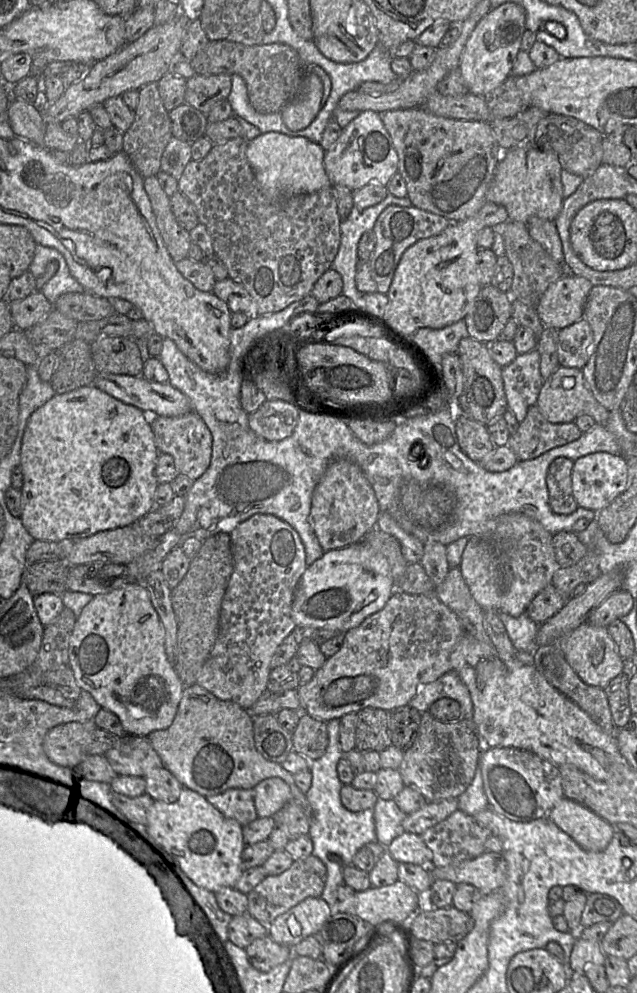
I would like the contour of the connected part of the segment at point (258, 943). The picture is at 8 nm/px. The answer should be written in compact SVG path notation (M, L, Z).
M269 935L253 940L245 951L253 967L262 972L268 972L294 955L292 947L275 942Z

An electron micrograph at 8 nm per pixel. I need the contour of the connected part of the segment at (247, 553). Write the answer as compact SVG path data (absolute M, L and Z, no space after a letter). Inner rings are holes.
M255 514L238 524L232 530L232 532L229 533L229 535L231 539L231 551L233 555L233 571L231 573L220 608L220 627L218 636L208 659L201 669L196 683L214 694L217 698L224 701L235 702L242 708L249 710L258 700L258 698L267 690L268 679L271 672L271 659L277 647L296 626L294 620L292 619L291 611L298 582L307 568L306 552L298 532L290 524L272 514Z

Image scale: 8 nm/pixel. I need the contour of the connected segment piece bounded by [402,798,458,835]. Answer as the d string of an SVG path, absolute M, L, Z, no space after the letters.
M456 798L427 802L422 808L405 817L402 823L404 831L422 835L457 809L458 799Z

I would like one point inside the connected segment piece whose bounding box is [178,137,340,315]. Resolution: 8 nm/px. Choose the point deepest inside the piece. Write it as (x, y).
(277, 250)

